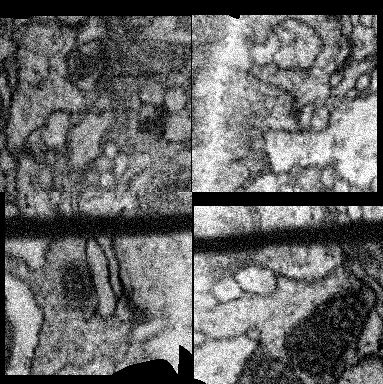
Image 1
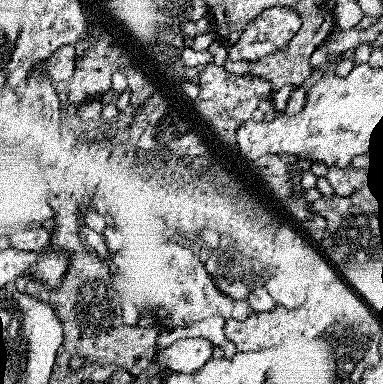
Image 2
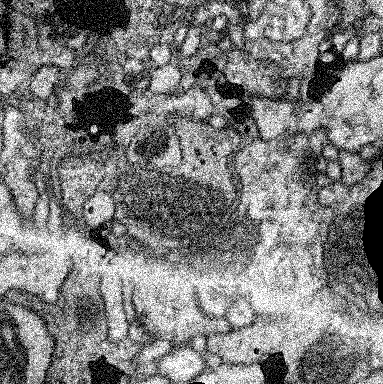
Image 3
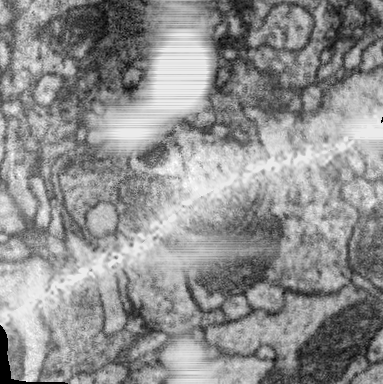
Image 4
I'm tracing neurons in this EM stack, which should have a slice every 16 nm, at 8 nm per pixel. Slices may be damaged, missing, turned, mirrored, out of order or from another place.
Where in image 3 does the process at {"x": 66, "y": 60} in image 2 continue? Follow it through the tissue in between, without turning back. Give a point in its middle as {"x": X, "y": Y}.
{"x": 48, "y": 78}

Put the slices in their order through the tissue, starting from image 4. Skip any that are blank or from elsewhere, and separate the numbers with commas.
4, 3, 1, 2

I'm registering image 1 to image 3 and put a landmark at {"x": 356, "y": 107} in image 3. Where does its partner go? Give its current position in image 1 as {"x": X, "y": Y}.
{"x": 366, "y": 137}

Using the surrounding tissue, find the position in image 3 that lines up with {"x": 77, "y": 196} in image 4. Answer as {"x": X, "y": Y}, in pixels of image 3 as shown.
{"x": 75, "y": 187}

